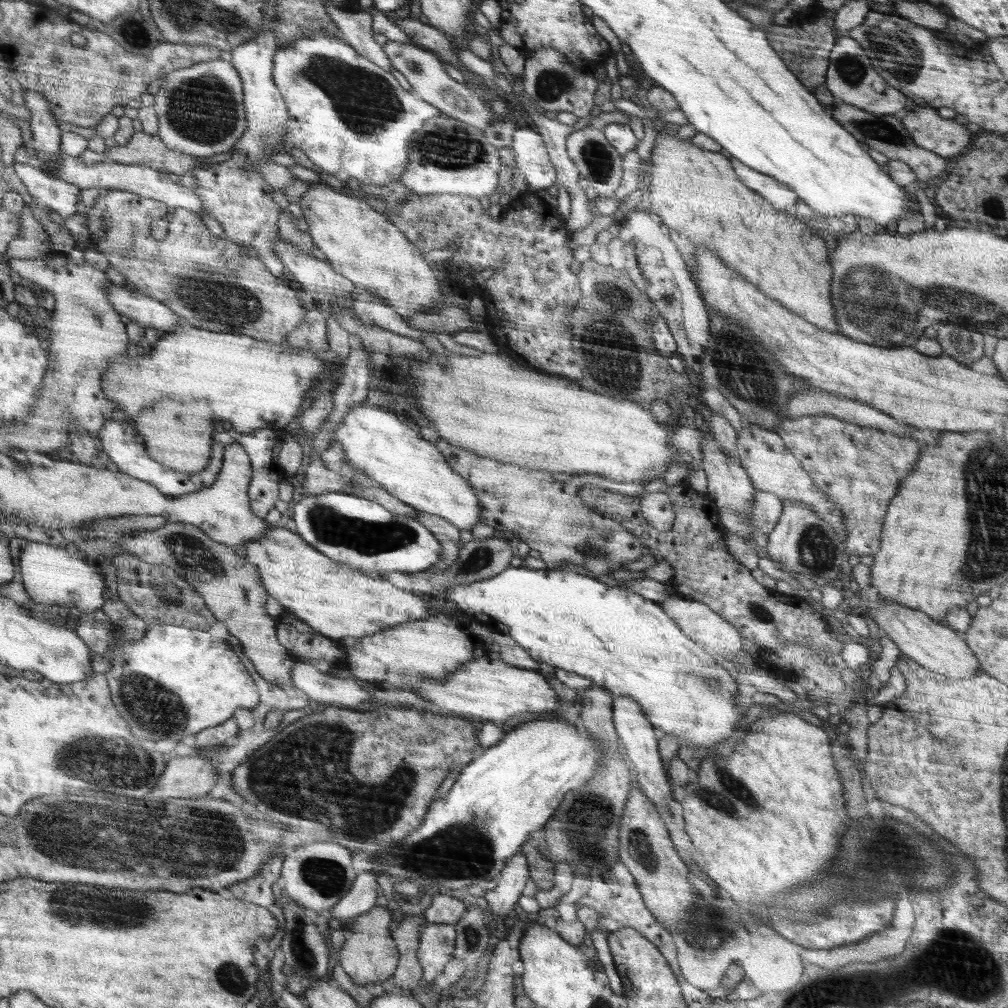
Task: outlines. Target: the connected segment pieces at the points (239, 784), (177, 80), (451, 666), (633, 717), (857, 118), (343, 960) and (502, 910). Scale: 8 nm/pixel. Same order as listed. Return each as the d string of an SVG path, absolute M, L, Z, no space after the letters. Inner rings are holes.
M329 705L320 711L314 711L311 715L295 720L292 724L288 724L286 728L280 729L276 736L265 742L258 750L255 750L248 758L245 758L244 763L236 767L232 774L231 783L234 791L246 802L254 804L266 818L274 818L272 822L280 822L280 826L285 826L286 828L290 826L292 828L290 831L294 833L298 834L300 832L299 836L303 843L326 840L340 842L342 846L348 846L352 852L364 852L372 858L377 854L381 854L381 852L389 852L389 850L397 848L412 831L423 825L428 804L436 796L436 788L442 784L442 780L450 772L456 770L456 768L465 768L466 764L470 763L470 760L474 761L474 758L476 758L474 752L478 748L480 748L480 742L478 742L478 736L474 732L474 726L464 722L464 720L460 720L460 717L457 716L451 717L436 710L421 710L404 705L394 709L377 705L359 710Z
M214 59L173 70L160 78L160 90L154 96L158 116L157 135L172 150L197 157L216 159L226 155L247 130L246 105L243 98L243 81L234 63Z
M440 612L418 621L391 626L367 637L342 637L338 641L341 648L345 648L348 668L356 679L412 692L413 686L422 681L441 681L458 672L463 665L470 664L474 656L474 644L470 638L456 628L454 620L448 620L448 616Z
M618 697L615 700L615 725L619 731L620 740L624 743L625 753L628 754L637 772L636 780L642 794L655 803L656 809L670 810L669 802L674 800L673 787L669 782L667 766L664 766L657 736L653 724L646 718L642 707L630 697Z
M836 100L836 105L829 109L829 112L836 116L836 119L844 126L848 126L848 131L854 135L859 142L864 143L869 149L878 150L889 159L898 159L905 162L913 171L919 181L932 180L940 176L949 169L949 161L944 157L918 146L910 136L910 133L904 128L899 115L878 116L861 108L842 103Z
M380 905L346 921L344 929L347 937L336 957L343 971L357 985L382 983L395 974L394 970L399 966L398 950L396 950L397 944L394 944L390 936L388 926L390 926L390 914L388 909Z
M520 853L512 857L498 877L496 888L485 891L484 904L490 915L506 916L513 912L530 878L527 858L524 854Z

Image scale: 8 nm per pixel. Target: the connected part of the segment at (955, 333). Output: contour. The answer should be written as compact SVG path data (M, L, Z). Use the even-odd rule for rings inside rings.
M944 324L938 328L936 336L943 353L969 367L984 357L983 335L954 324Z

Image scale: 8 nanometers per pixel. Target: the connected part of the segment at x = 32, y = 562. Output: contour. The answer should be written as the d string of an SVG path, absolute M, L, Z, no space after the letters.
M30 541L22 550L21 567L27 591L34 596L38 604L46 606L60 606L72 608L75 606L80 612L92 614L105 603L102 594L106 585L104 575L99 568L79 556L72 556L69 550L38 541Z

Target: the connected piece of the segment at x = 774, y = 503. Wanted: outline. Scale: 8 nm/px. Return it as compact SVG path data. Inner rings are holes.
M756 490L755 502L751 506L753 528L770 534L780 518L783 509L783 499L771 492Z

